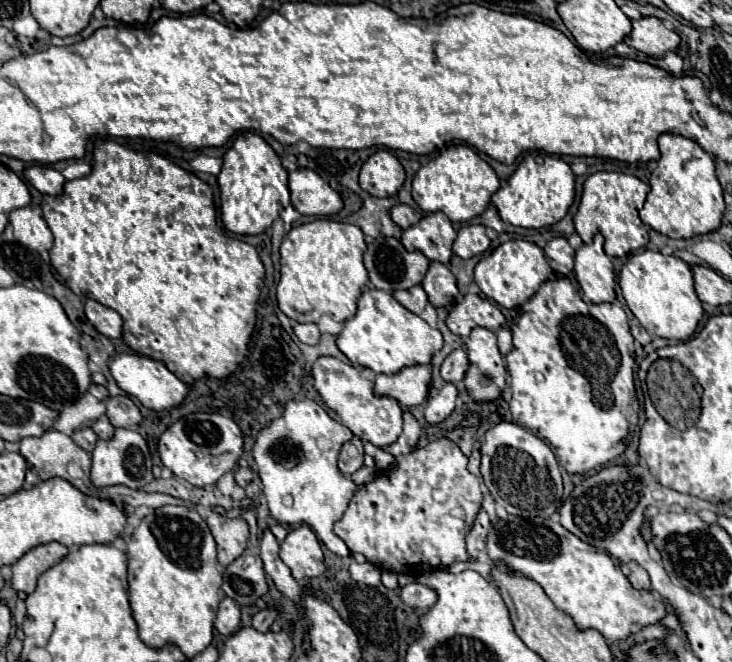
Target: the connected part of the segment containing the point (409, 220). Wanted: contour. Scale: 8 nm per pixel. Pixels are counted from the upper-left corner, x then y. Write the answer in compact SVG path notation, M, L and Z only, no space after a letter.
M399 203L399 205L395 205L395 207L391 209L391 217L393 217L393 221L395 221L401 229L407 229L407 227L415 225L421 215L419 215L417 211L413 211L409 205Z

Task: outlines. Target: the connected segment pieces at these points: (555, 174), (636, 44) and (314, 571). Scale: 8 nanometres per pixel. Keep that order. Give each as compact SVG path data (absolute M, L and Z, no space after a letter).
M535 151L529 153L517 171L509 177L507 187L499 189L493 195L493 203L505 223L517 225L517 227L527 227L527 229L539 229L547 225L559 223L569 207L575 201L575 173L571 167L545 151Z
M643 17L633 21L633 31L625 37L625 43L645 55L663 57L667 51L677 51L681 39L657 17Z
M307 525L291 529L287 533L285 541L281 543L279 557L291 569L293 577L301 581L309 577L319 577L325 571L321 543Z

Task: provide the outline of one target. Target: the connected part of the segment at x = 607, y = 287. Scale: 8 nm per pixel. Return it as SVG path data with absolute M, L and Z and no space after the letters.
M595 235L591 245L583 245L575 253L575 277L583 289L585 303L613 303L615 301L615 273L613 263L603 251L601 235Z

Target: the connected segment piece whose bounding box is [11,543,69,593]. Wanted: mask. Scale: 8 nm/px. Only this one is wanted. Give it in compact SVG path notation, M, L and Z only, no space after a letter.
M61 543L39 545L39 547L31 549L29 553L25 553L13 565L13 579L11 579L13 589L33 593L39 575L43 575L49 567L57 565L67 553L69 553L69 549Z

